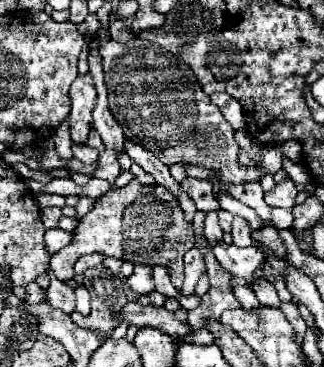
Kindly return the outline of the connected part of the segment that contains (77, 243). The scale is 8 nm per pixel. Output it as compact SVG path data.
M137 179L129 185L109 189L103 197L97 199L93 211L79 219L73 239L67 247L51 259L51 271L57 279L73 279L73 265L85 253L103 253L107 257L121 257L131 263L161 265L167 267L171 283L177 291L183 287L183 255L195 245L193 225L185 221L181 207L175 197L161 185L145 187Z

